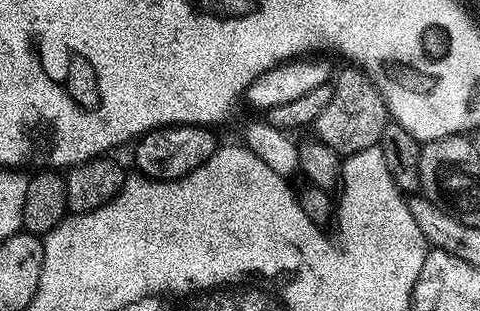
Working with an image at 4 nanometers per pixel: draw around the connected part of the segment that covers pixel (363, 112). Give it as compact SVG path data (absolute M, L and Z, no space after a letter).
M358 68L346 69L334 75L333 100L329 100L321 116L317 116L313 127L314 137L341 156L350 156L365 148L378 146L381 132L385 132L389 121L387 106L374 82Z

